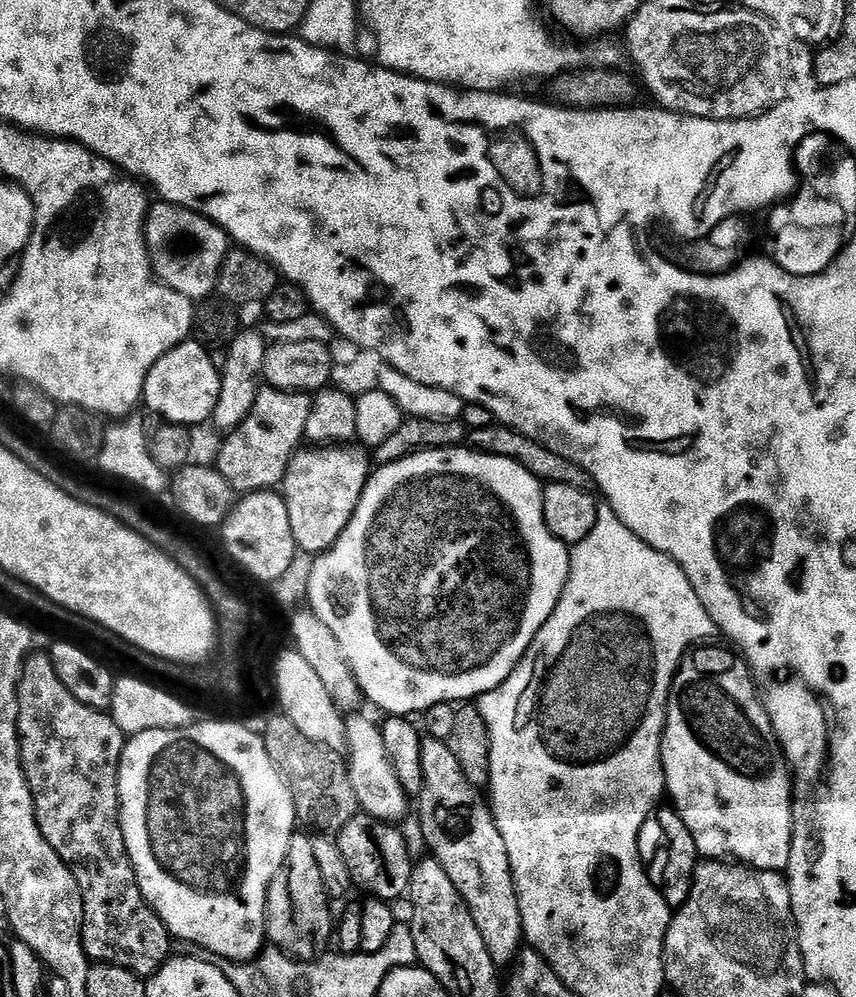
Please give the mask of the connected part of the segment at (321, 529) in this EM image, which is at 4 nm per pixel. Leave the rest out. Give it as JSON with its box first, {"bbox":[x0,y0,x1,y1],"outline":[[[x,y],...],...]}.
{"bbox":[282,446,370,554],"outline":[[[320,446],[312,450],[316,452],[300,450],[288,465],[282,495],[288,503],[290,524],[301,553],[323,554],[332,549],[352,521],[352,515],[368,484],[370,467],[362,453],[350,449],[344,446]]]}

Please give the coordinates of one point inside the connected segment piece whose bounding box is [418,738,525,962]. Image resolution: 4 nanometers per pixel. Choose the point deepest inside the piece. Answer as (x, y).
(456, 818)

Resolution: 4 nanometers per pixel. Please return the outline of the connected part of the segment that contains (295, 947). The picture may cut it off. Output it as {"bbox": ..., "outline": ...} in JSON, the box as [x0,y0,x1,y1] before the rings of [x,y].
{"bbox":[267,834,334,962],"outline":[[[298,834],[292,840],[292,845],[288,851],[288,863],[286,865],[286,876],[288,872],[288,896],[292,899],[292,921],[289,924],[279,924],[276,918],[269,919],[267,939],[271,941],[275,947],[284,949],[285,952],[291,954],[295,959],[301,962],[312,962],[317,959],[319,952],[327,953],[328,939],[334,936],[334,920],[332,924],[332,912],[328,909],[330,905],[330,897],[324,888],[324,879],[322,878],[322,870],[318,868],[318,858],[314,856],[314,846],[312,845],[313,837],[311,835],[304,836]]]}

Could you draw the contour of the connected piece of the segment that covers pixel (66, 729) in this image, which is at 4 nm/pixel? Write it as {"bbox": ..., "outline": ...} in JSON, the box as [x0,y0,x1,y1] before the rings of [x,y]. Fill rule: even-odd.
{"bbox":[20,655,174,978],"outline":[[[33,655],[27,663],[26,675],[20,681],[20,738],[22,751],[28,773],[28,782],[31,784],[32,791],[36,797],[36,807],[39,812],[42,834],[48,839],[52,849],[69,865],[75,866],[82,877],[84,887],[84,952],[88,955],[89,961],[113,964],[119,968],[130,970],[135,976],[151,978],[159,972],[164,963],[173,955],[174,949],[172,949],[172,944],[174,945],[174,937],[165,926],[164,920],[156,913],[156,909],[145,898],[143,890],[140,889],[140,879],[136,876],[136,867],[132,865],[132,859],[126,846],[124,828],[120,825],[120,814],[122,811],[120,807],[120,764],[124,761],[126,733],[116,725],[115,719],[107,711],[100,711],[80,702],[63,684],[59,674],[56,672],[56,666],[52,664],[51,659],[47,655],[35,656]]]}

